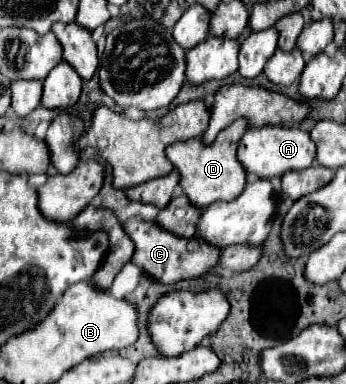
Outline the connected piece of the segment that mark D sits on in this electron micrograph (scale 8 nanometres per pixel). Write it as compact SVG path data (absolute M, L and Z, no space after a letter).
M237 120L229 128L225 128L213 144L205 144L201 138L191 138L187 142L175 142L165 152L171 164L181 172L181 186L185 196L199 208L213 204L215 200L233 200L239 192L245 190L247 170L239 166L239 158L235 154L235 146L239 146L239 138L249 130L247 120Z

